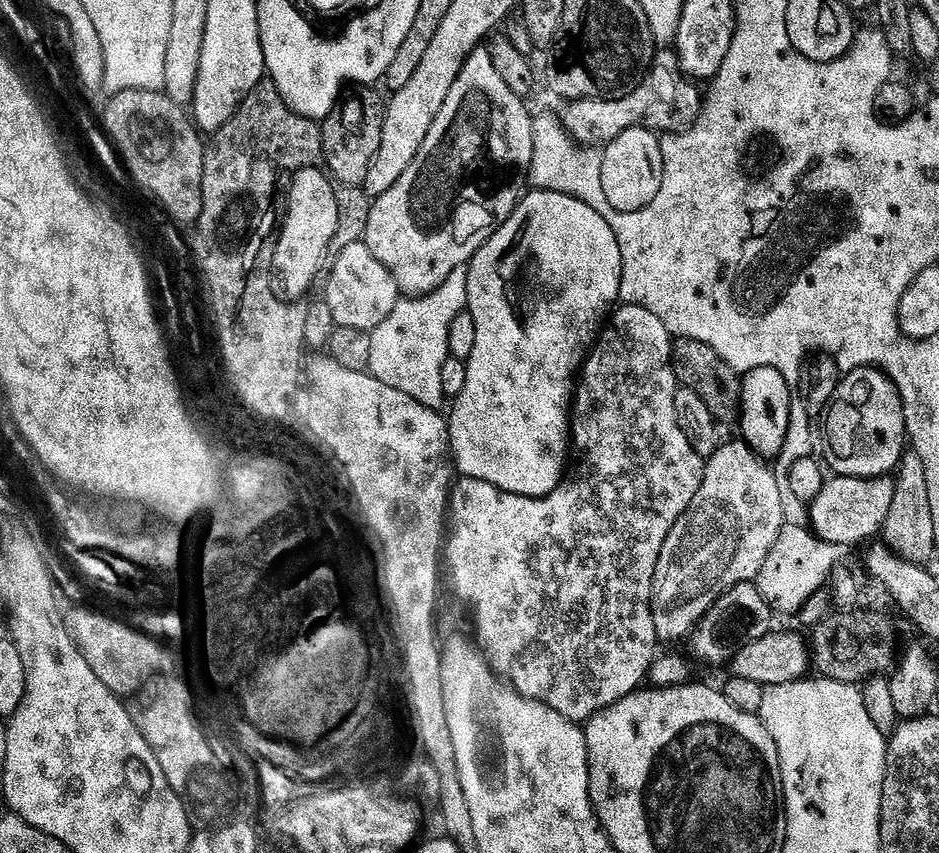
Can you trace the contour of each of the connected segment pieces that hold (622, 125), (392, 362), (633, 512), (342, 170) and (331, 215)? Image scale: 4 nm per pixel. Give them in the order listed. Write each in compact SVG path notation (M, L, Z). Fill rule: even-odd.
M660 68L657 70L656 73L653 74L652 77L649 78L649 76L647 77L647 79L645 79L643 81L643 83L641 83L639 86L635 87L632 89L631 92L628 93L627 97L623 100L616 100L616 101L608 101L608 100L578 100L578 101L573 101L572 103L569 103L567 105L568 108L565 110L564 114L562 113L562 121L563 121L563 129L565 130L565 132L567 132L569 134L569 136L571 136L574 140L575 143L577 145L580 146L603 146L602 144L608 144L611 145L613 142L616 141L612 141L611 140L616 140L619 138L620 135L623 134L623 132L628 132L631 130L631 128L636 128L636 129L644 129L650 132L655 132L657 134L668 134L671 132L668 132L671 130L672 127L675 126L676 124L676 115L679 114L680 112L680 108L679 108L679 104L680 104L680 84L678 81L676 81L676 76L677 73L675 71L673 71L674 73L671 72L670 69L668 68Z
M464 268L454 270L454 274L450 274L450 278L446 278L446 282L442 282L442 286L438 286L428 296L401 299L392 308L391 314L372 329L367 337L369 346L367 371L373 379L382 382L386 388L393 388L409 396L424 408L443 409L446 397L442 386L442 368L450 357L448 339L456 316L465 311L467 302L468 273Z
M624 306L613 311L610 323L601 331L588 359L582 365L578 383L574 388L574 399L570 405L570 436L574 448L580 451L584 465L576 473L569 475L549 496L533 498L509 492L500 492L481 480L460 478L455 481L450 492L450 531L446 536L446 568L452 575L452 588L455 593L463 593L463 603L472 602L478 609L473 616L478 632L479 649L485 652L492 669L503 681L513 686L517 695L538 701L562 714L573 722L584 722L597 712L618 703L630 693L637 691L640 684L652 671L652 664L658 659L656 644L656 618L653 609L648 609L648 600L653 599L652 581L648 576L614 576L614 560L586 560L586 556L616 556L616 538L642 538L642 554L661 550L670 530L678 522L681 514L694 502L703 480L705 457L693 448L687 434L680 428L676 419L674 399L674 377L670 367L673 337L668 335L666 326L645 308Z
M352 96L349 100L341 99L328 119L323 121L320 129L320 141L324 143L322 160L324 164L328 163L327 171L337 185L363 185L381 144L384 115L381 105L376 105L372 100L363 100L360 96Z
M304 167L291 173L292 181L287 181L286 196L288 201L282 204L282 223L275 237L272 269L277 272L275 287L284 291L284 300L296 302L299 296L304 296L312 288L324 259L330 256L332 239L342 226L340 220L340 200L336 197L337 189L320 168ZM284 208L284 216L283 216ZM284 220L284 225L283 224ZM280 236L280 237L279 237Z

